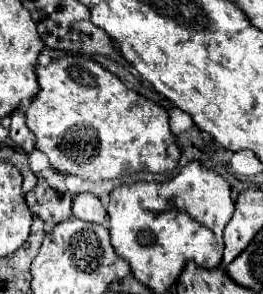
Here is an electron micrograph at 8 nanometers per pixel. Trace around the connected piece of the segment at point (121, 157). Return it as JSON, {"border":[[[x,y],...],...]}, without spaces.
{"border":[[[69,54],[51,60],[47,66],[37,66],[35,72],[39,92],[29,102],[29,108],[25,112],[27,128],[35,134],[35,148],[49,158],[51,168],[55,168],[57,172],[75,174],[91,182],[101,182],[135,172],[163,174],[177,166],[181,150],[169,130],[167,110],[129,90],[115,74],[105,70],[93,58],[83,54]]]}

